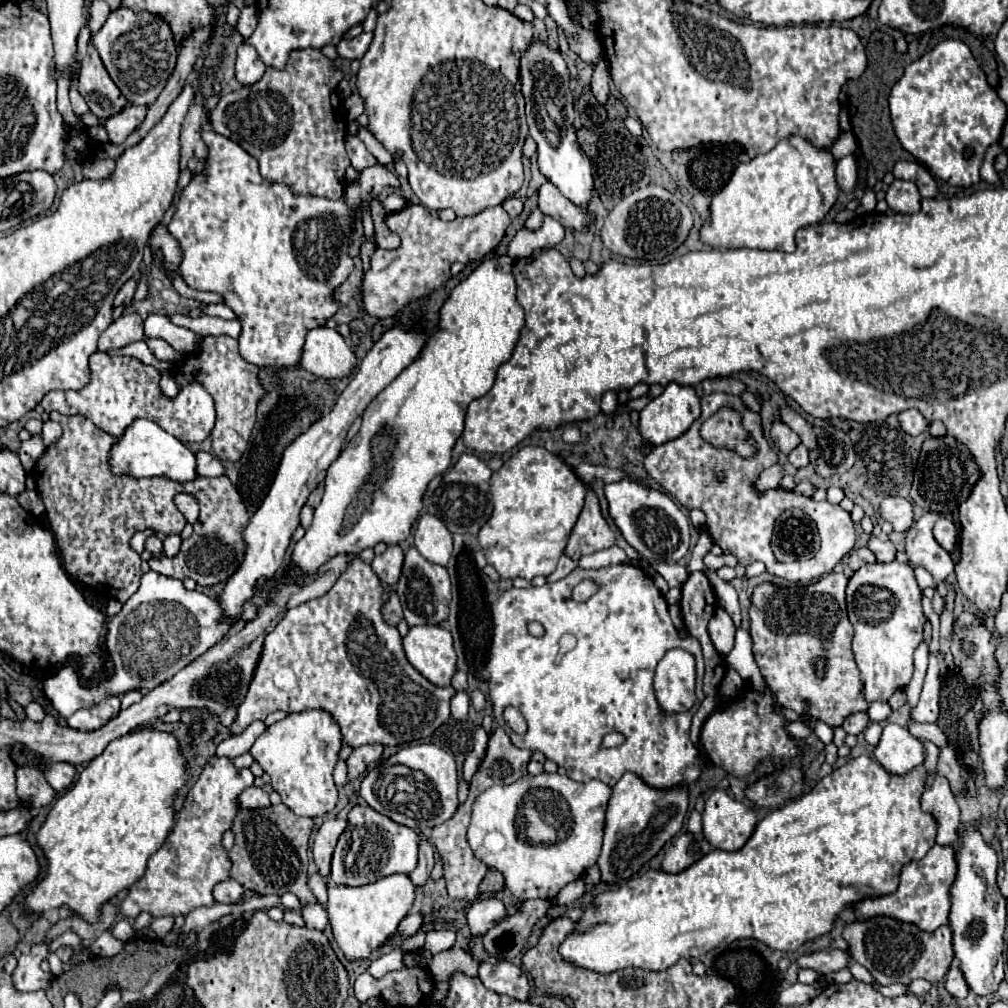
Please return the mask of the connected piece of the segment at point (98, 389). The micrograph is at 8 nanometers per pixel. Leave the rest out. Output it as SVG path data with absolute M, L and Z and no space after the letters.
M96 352L90 358L90 372L92 380L82 390L58 390L46 394L42 398L42 406L46 412L60 412L60 414L80 414L92 420L100 430L114 438L122 438L126 428L136 418L146 418L162 426L166 432L176 432L180 442L204 442L216 420L214 402L208 390L198 382L188 382L180 388L174 398L164 396L160 388L160 374L152 368L142 364L138 358L132 356L108 356L104 352Z

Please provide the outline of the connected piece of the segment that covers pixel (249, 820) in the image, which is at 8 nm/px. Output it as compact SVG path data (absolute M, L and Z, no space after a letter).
M268 806L258 810L240 808L234 822L234 846L228 852L232 862L230 878L240 882L246 892L254 894L284 894L292 892L304 902L316 902L306 884L308 876L308 838L312 832L312 818L296 816L288 806Z

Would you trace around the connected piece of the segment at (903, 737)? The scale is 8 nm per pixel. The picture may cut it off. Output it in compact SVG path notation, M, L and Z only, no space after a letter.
M888 724L884 726L882 738L874 748L874 756L892 774L906 774L924 762L924 748L908 732L908 728Z

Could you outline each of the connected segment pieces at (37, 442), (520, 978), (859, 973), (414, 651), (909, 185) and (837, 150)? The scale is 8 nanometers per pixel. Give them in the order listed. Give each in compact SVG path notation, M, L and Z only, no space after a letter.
M32 436L32 438L24 440L24 442L20 444L20 450L18 450L18 456L20 456L22 466L30 472L32 466L34 466L34 462L38 460L38 456L40 456L44 450L46 450L46 446L44 446L44 442L42 442L42 436Z
M482 962L478 970L478 978L488 990L496 994L508 994L520 1002L528 1000L528 992L530 992L528 978L512 962L498 962L498 964Z
M848 960L848 970L852 972L852 976L856 978L856 980L860 980L860 982L874 982L874 978L870 976L870 972L866 970L866 968L862 968L856 960Z
M412 626L402 638L408 662L432 684L450 686L456 670L456 654L450 632L442 626Z
M894 180L886 192L886 202L894 212L916 214L920 210L920 194L914 182Z
M846 132L846 134L836 142L836 146L832 148L832 154L840 160L840 158L844 158L844 156L848 156L848 154L854 154L856 150L858 150L858 142L856 142L854 134L852 134L852 132Z

